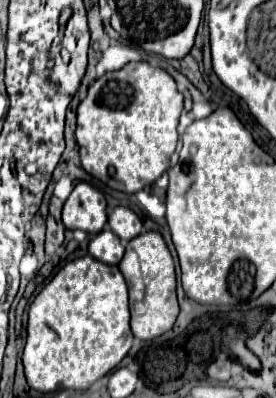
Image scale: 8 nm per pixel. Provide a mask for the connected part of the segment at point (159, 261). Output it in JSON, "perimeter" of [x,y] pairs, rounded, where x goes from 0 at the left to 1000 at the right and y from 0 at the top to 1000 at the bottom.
{"perimeter":[[[522,583],[464,608],[442,658],[428,663],[471,729],[471,819],[493,849],[551,854],[609,834],[645,794],[638,688],[623,638],[572,583]]]}

